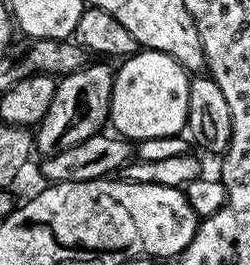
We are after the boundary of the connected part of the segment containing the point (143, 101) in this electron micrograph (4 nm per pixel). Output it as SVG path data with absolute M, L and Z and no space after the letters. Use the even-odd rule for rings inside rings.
M139 49L137 54L130 55L117 67L110 101L109 125L115 135L127 140L144 138L167 138L173 134L181 135L186 129L188 120L188 88L191 75L172 56L164 56L164 52Z

